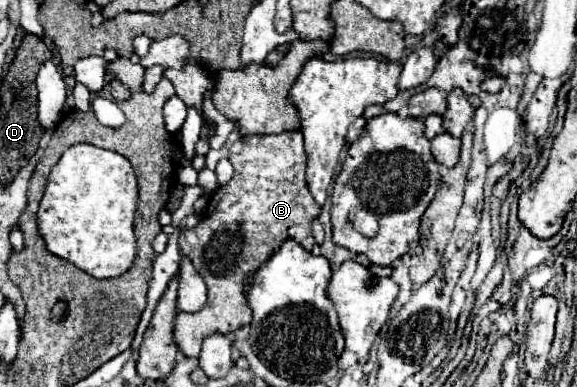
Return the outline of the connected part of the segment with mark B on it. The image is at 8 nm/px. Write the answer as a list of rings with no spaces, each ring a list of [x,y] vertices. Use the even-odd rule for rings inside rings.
[[[301,132],[239,138],[229,148],[229,160],[235,168],[233,178],[209,196],[209,206],[199,224],[181,230],[179,236],[181,252],[203,276],[209,292],[207,304],[199,312],[178,312],[175,318],[175,342],[185,356],[195,358],[205,336],[213,332],[227,334],[251,322],[253,310],[245,290],[247,276],[257,272],[289,238],[311,250],[315,244],[311,222],[321,212],[305,180],[307,156]]]

